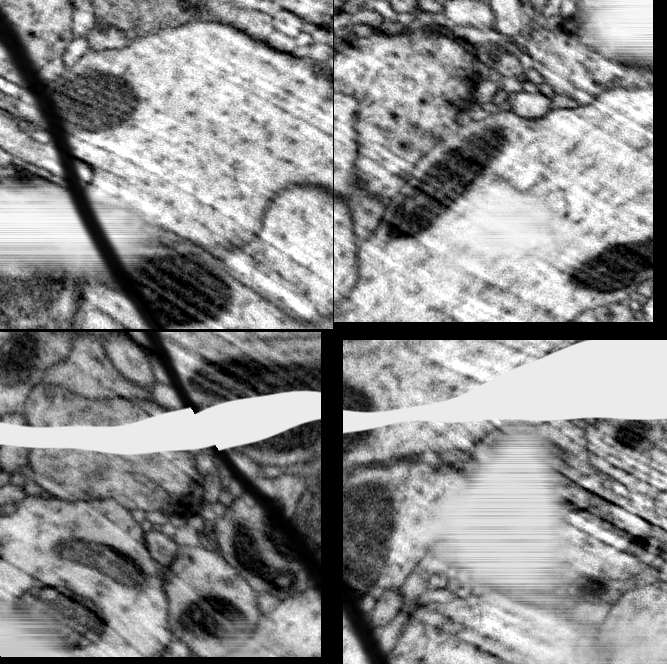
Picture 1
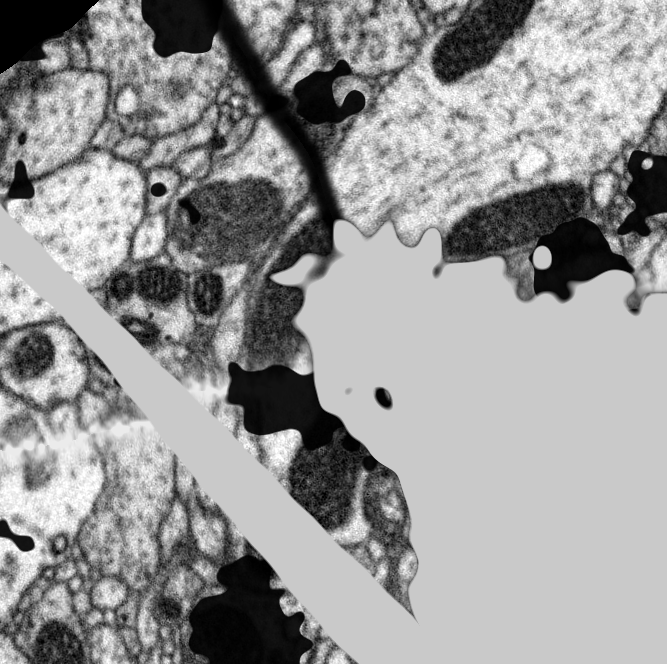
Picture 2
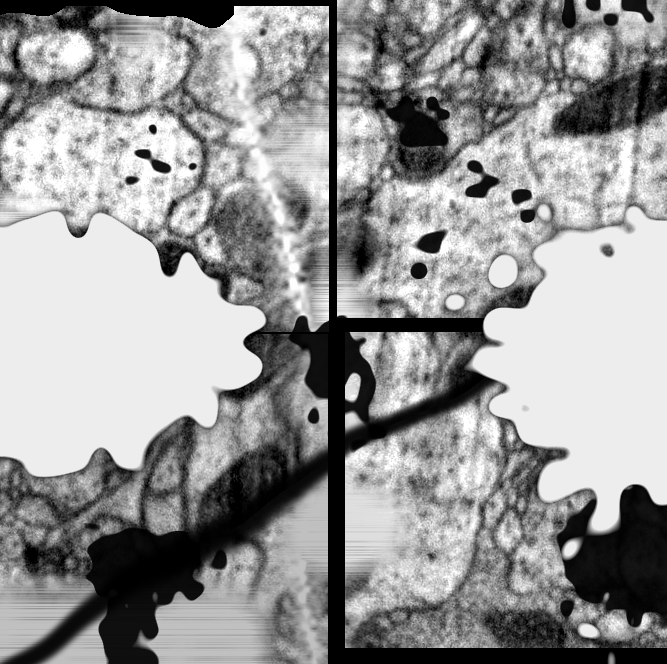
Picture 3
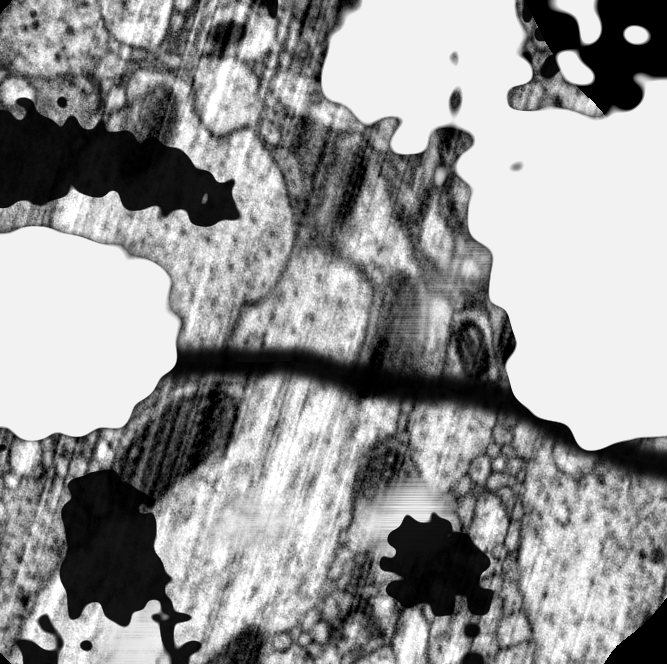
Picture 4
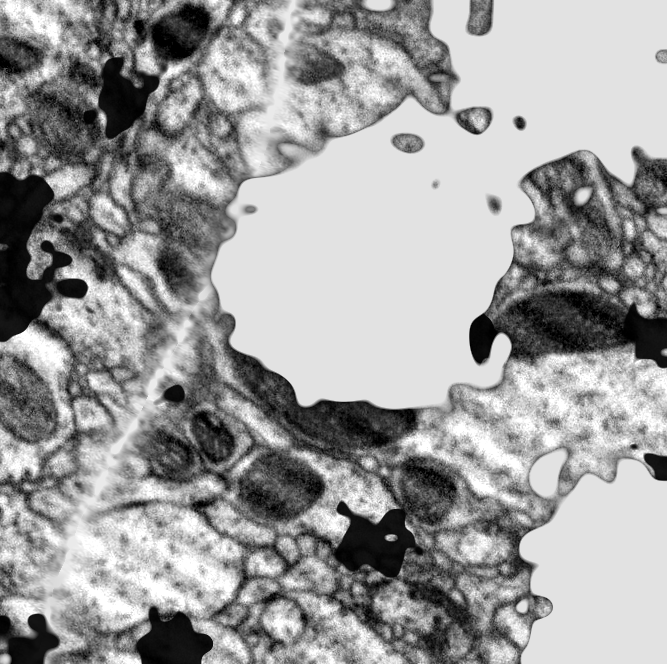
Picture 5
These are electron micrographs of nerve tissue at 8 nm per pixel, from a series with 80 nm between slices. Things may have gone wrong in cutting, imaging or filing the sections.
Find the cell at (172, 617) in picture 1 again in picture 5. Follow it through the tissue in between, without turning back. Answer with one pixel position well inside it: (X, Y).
(96, 453)

